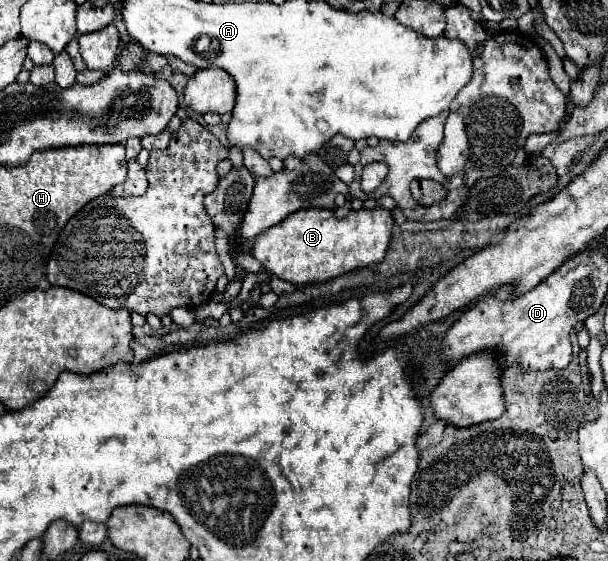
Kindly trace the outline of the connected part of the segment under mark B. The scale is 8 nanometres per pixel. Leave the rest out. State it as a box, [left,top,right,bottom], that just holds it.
[252,208,394,284]

